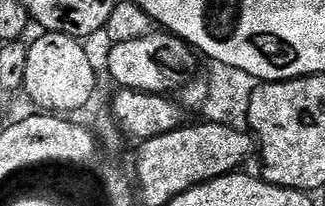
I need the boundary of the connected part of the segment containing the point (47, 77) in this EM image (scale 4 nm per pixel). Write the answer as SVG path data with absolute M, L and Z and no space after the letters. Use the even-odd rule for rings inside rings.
M44 32L29 45L29 64L25 66L25 79L23 80L23 93L33 104L36 110L46 111L51 115L75 115L78 109L83 109L91 101L95 93L95 65L91 62L89 54L83 50L84 42L78 37L70 37L64 33Z

